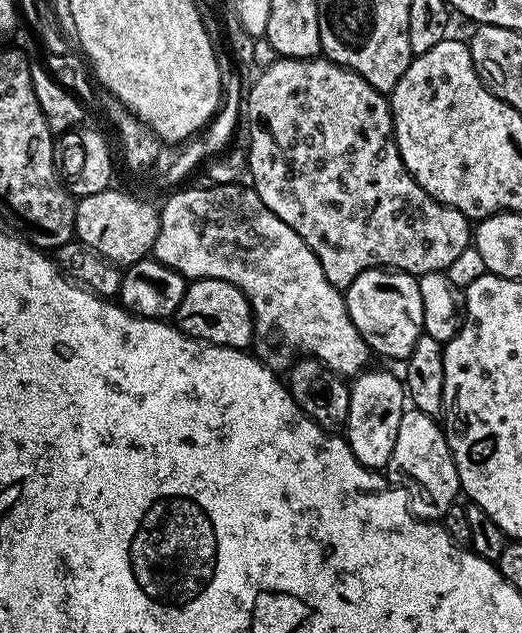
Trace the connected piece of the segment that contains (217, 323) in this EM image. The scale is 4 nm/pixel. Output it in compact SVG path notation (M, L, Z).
M199 277L190 280L185 286L183 303L179 303L177 308L175 324L189 337L196 337L197 340L212 345L226 345L232 349L248 350L255 338L253 312L248 299L243 291L239 291L239 287L223 279Z

